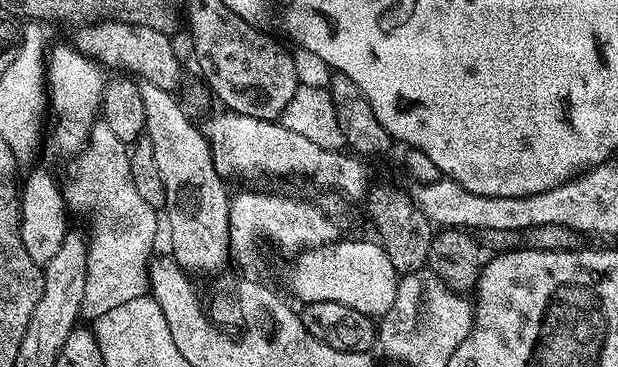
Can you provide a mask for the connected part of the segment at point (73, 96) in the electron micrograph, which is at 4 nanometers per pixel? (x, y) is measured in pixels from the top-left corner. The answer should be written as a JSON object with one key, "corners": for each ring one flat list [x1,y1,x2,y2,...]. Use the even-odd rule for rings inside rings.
{"corners":[[61,43,57,48,50,50,47,55,47,103,53,106,53,115,57,120,53,123,53,147,61,155,76,156,89,139,89,130,93,128,99,115,101,95,105,92,107,82,106,72,96,59,88,59,76,46]]}

